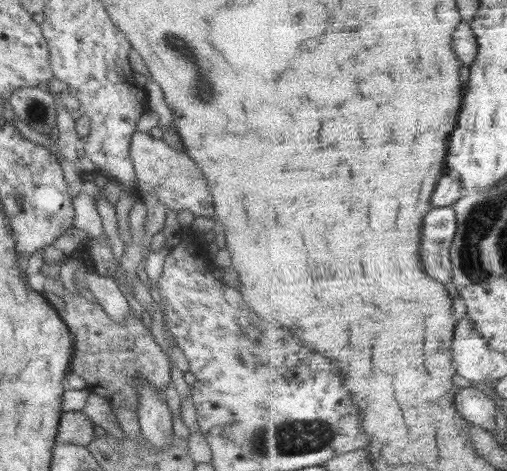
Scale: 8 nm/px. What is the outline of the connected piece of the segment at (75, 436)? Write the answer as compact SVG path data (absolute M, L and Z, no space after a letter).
M81 412L62 413L56 444L86 447L95 437L93 423Z

